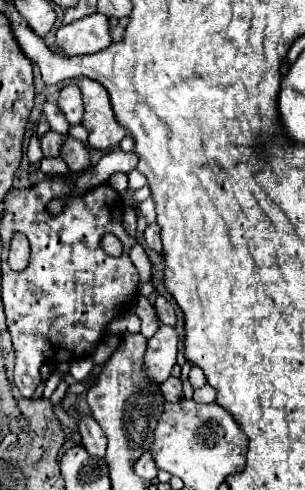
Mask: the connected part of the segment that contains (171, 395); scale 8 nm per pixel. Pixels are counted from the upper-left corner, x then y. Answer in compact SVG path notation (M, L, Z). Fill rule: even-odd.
M168 378L166 382L162 382L162 394L166 398L166 402L178 402L182 400L182 382L178 378Z

